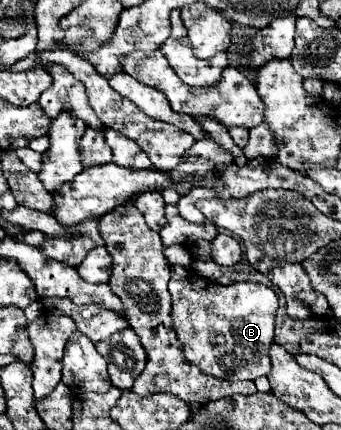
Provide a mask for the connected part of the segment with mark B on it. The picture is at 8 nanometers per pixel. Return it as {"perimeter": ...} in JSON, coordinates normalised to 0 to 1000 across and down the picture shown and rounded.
{"perimeter":[[[499,621],[499,658],[493,677],[504,686],[504,751],[516,784],[534,798],[540,835],[563,849],[575,849],[604,872],[628,872],[669,886],[704,886],[704,881],[757,881],[786,872],[792,863],[792,807],[804,798],[804,733],[815,723],[815,686],[804,672],[768,658],[680,658],[669,667],[622,658],[587,640],[575,640],[563,626],[540,621]]]}

